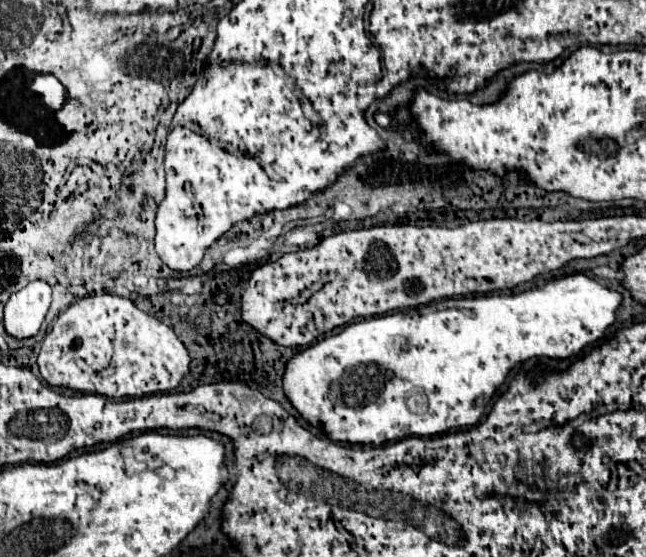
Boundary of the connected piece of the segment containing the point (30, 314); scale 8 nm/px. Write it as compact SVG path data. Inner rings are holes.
M32 281L22 291L12 293L4 307L4 329L16 339L34 337L48 313L52 289L46 281Z

